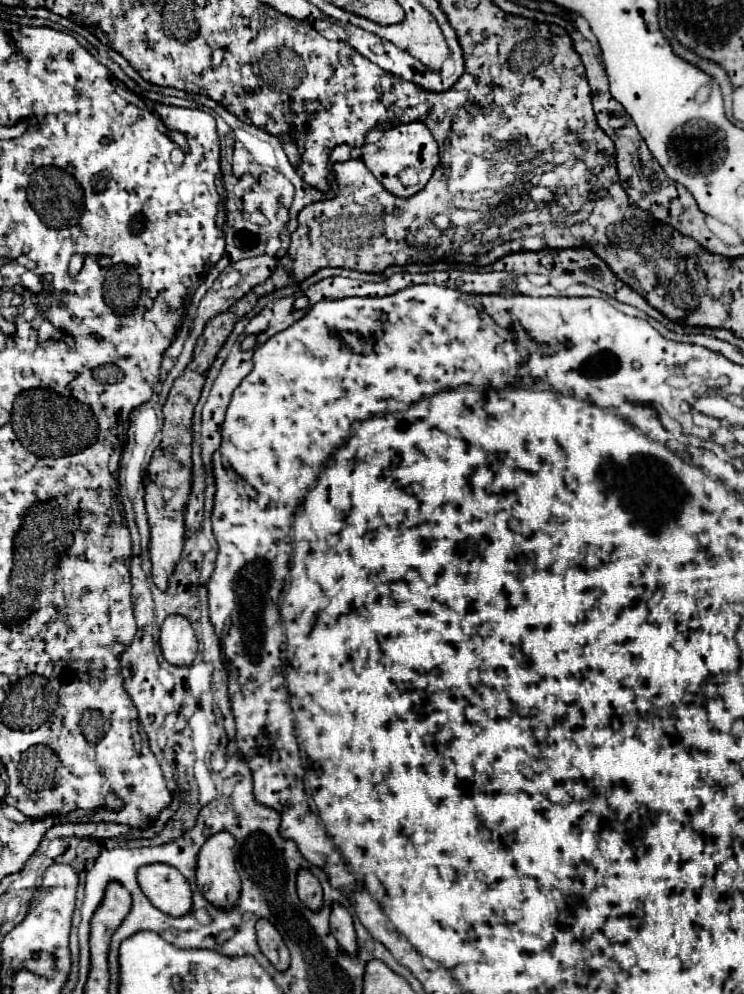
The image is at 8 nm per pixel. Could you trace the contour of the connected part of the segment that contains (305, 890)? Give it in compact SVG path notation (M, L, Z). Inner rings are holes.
M299 871L299 875L297 875L297 895L311 911L319 911L321 905L323 905L321 885L311 871Z

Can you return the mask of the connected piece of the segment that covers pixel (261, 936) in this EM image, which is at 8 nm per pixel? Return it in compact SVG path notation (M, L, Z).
M265 919L257 923L257 941L261 953L271 961L271 965L277 971L287 971L289 969L289 951L279 935L279 931Z

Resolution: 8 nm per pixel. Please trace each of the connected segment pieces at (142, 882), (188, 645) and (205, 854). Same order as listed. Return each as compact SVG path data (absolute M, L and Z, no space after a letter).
M153 863L137 871L137 881L145 897L163 913L183 917L191 913L193 899L187 879L171 865Z
M163 621L159 647L171 665L191 665L197 655L197 637L189 621Z
M223 831L223 833L209 837L197 857L197 885L201 889L205 889L203 891L205 899L221 911L231 911L241 897L241 879L235 869L235 851L233 849L235 849L233 835Z

